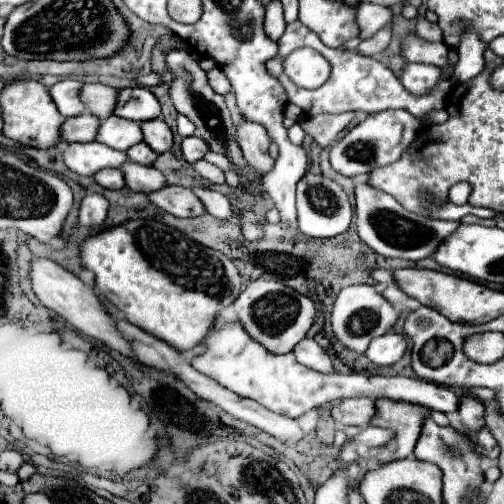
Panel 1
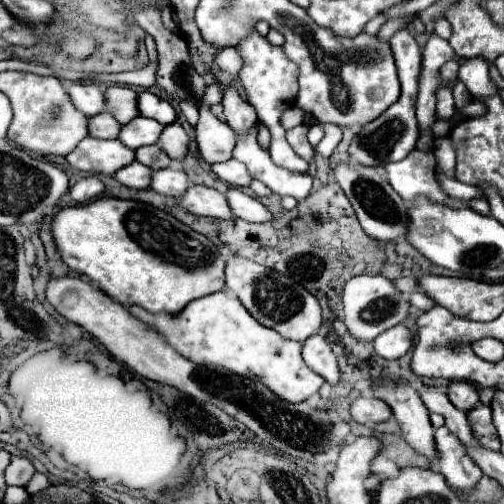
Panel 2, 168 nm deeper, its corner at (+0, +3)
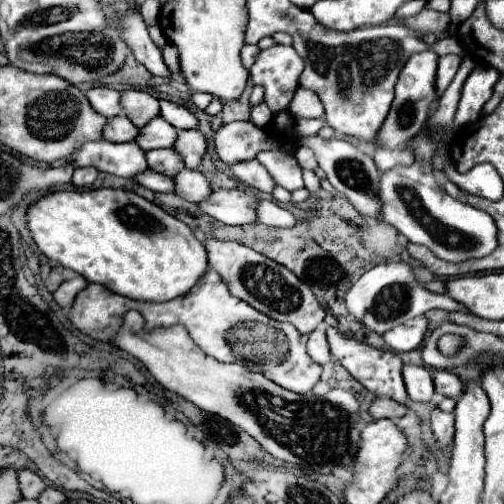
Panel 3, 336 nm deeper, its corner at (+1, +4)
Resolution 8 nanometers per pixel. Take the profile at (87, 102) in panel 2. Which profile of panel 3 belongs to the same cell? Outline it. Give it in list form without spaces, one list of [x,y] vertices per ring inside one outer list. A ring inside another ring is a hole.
[[[98,86],[98,88],[90,88],[88,90],[88,100],[92,104],[92,108],[96,112],[100,112],[106,118],[118,116],[122,114],[122,104],[120,104],[120,92],[106,88],[106,86]]]

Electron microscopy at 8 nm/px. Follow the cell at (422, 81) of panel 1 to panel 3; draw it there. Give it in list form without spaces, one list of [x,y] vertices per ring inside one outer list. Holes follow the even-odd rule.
[[[422,129],[412,141],[415,162],[412,166],[396,166],[380,172],[382,220],[398,228],[410,242],[432,248],[438,258],[460,262],[468,258],[488,256],[496,248],[496,224],[490,214],[452,198],[434,178],[432,157],[436,145]]]

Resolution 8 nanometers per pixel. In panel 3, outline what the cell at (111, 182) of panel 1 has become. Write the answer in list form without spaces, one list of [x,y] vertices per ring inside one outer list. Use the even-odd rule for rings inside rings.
[[[146,170],[144,174],[138,174],[134,178],[140,186],[144,188],[150,188],[154,192],[174,192],[174,180],[164,176],[164,174],[158,174],[154,170]]]

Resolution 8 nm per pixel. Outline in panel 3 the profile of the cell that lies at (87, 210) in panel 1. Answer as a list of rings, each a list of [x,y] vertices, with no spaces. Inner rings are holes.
[[[76,168],[74,170],[74,178],[72,178],[72,184],[76,188],[88,188],[92,186],[92,182],[96,180],[98,176],[98,170],[96,168]]]

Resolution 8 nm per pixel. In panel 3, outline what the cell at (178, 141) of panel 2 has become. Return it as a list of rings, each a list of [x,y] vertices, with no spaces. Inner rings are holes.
[[[198,130],[178,132],[178,140],[174,144],[174,150],[178,150],[182,154],[186,166],[194,170],[202,164],[202,156],[206,152],[206,138]]]

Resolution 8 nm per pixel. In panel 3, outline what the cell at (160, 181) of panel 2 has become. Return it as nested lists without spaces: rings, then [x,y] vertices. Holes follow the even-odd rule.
[[[184,168],[178,176],[174,176],[176,182],[176,194],[182,196],[188,202],[200,202],[212,194],[212,186],[206,180],[206,176],[200,170],[188,170]]]

